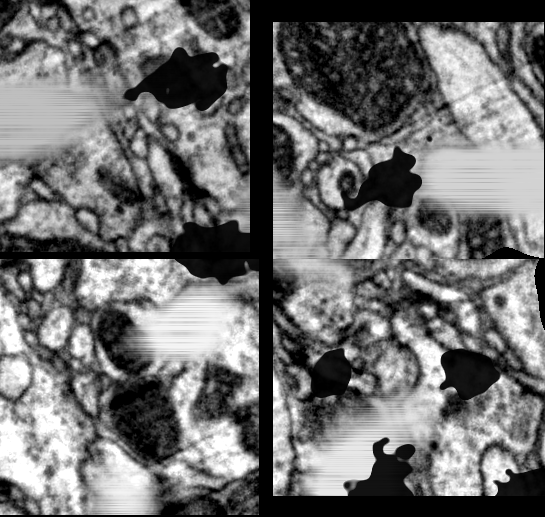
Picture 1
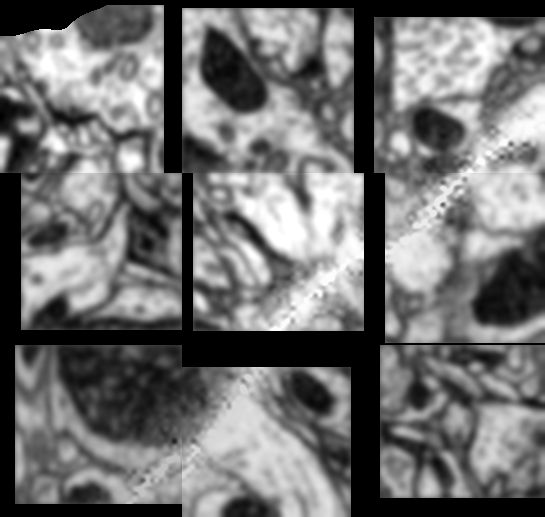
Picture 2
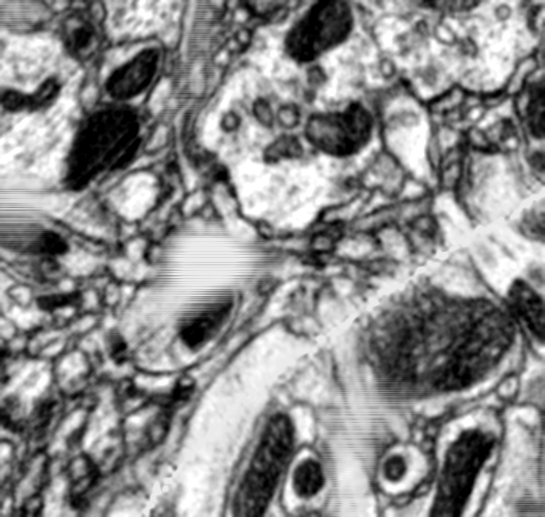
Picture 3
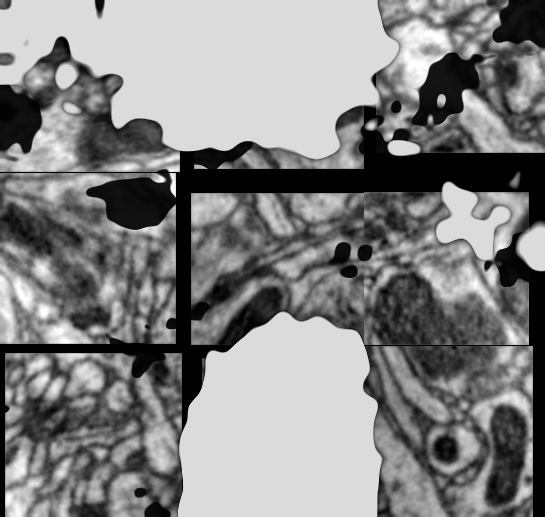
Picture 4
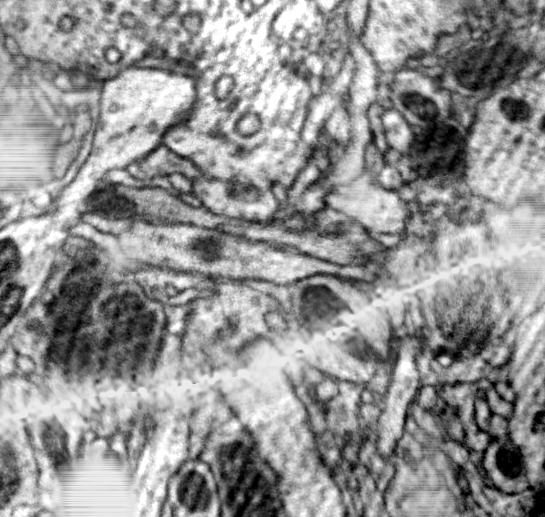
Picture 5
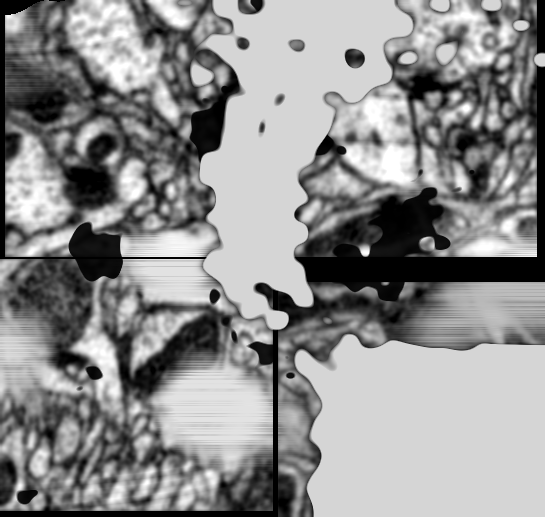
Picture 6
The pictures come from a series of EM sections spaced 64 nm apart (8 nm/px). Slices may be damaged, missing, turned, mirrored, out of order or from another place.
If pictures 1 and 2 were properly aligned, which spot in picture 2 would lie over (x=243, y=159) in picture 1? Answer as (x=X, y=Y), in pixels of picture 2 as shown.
(x=309, y=202)

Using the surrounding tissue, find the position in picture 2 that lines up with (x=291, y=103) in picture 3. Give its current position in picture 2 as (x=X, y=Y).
(x=246, y=149)

